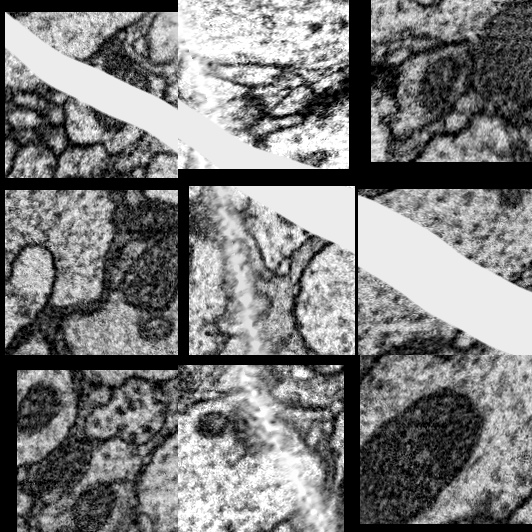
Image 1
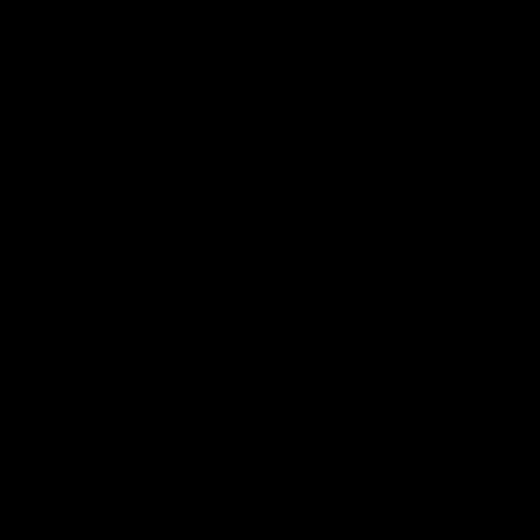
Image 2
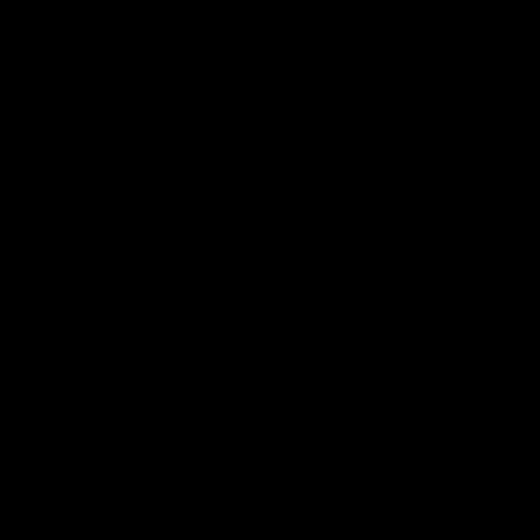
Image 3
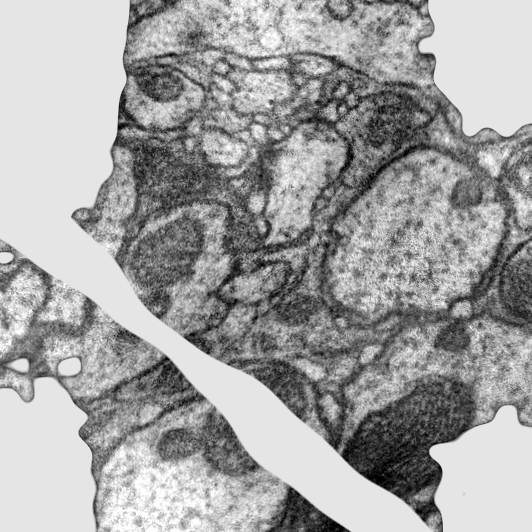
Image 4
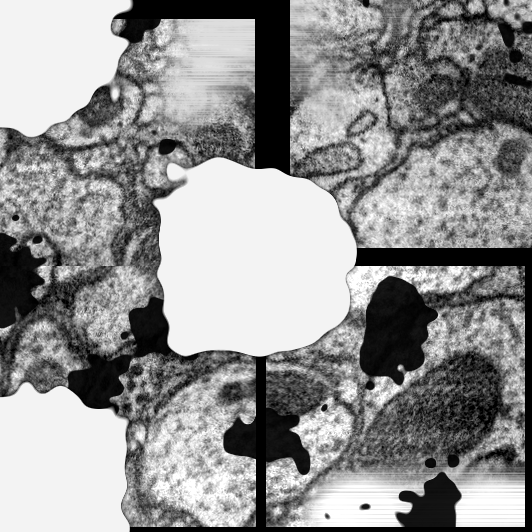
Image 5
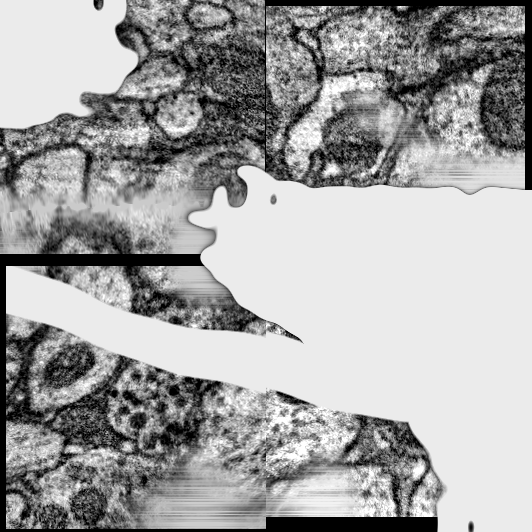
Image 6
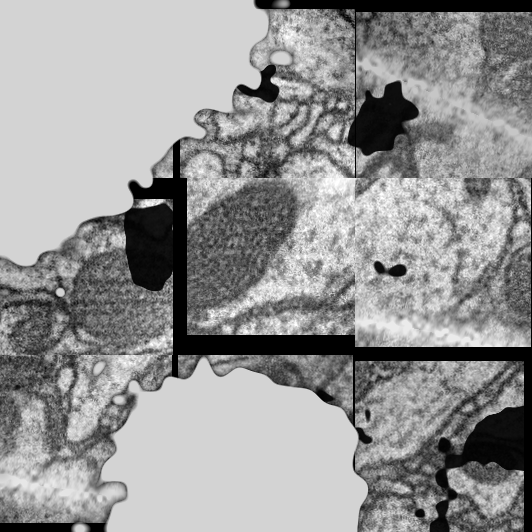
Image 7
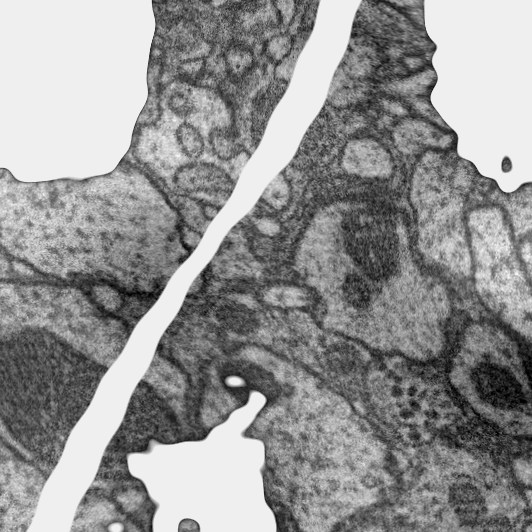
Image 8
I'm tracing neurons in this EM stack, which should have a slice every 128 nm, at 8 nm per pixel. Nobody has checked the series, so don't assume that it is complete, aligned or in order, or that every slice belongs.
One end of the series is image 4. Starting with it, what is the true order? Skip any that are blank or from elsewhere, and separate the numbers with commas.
4, 7, 1, 5, 8, 6

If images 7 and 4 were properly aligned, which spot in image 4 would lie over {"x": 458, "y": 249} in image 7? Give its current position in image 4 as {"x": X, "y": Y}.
{"x": 457, "y": 247}

